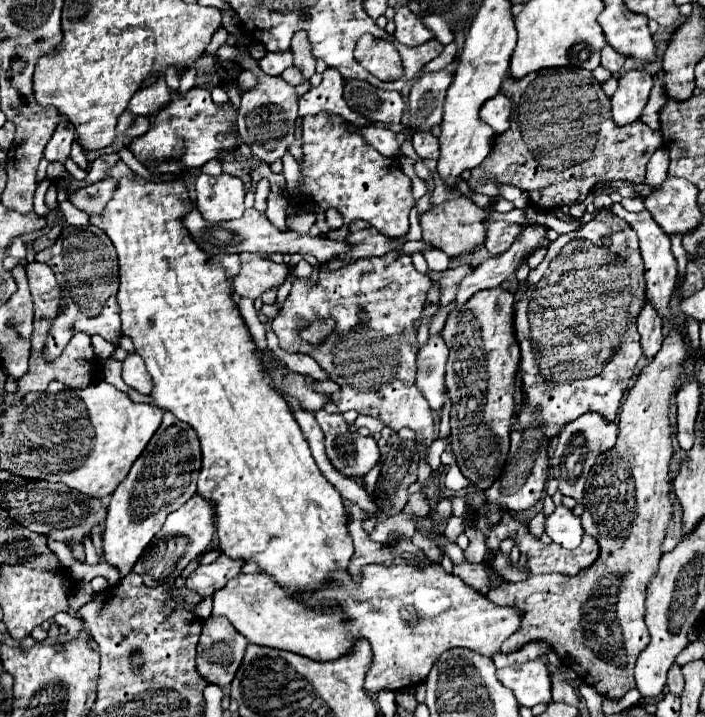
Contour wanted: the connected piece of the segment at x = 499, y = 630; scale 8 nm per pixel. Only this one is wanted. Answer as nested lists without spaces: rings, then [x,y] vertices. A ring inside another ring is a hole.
[[[401,562],[397,566],[371,564],[359,572],[359,578],[361,582],[357,586],[357,582],[351,578],[347,570],[329,574],[327,582],[321,586],[321,590],[317,588],[315,596],[311,598],[313,604],[303,608],[303,604],[295,600],[289,594],[289,590],[279,586],[273,580],[273,576],[265,572],[239,574],[237,578],[229,580],[223,590],[213,594],[213,616],[229,618],[231,624],[237,628],[237,632],[241,632],[251,644],[295,652],[317,662],[337,660],[349,654],[357,640],[367,640],[371,644],[373,660],[367,670],[363,688],[369,694],[377,694],[381,690],[391,690],[391,692],[409,690],[409,686],[425,682],[433,662],[445,650],[451,650],[451,648],[469,648],[483,656],[493,656],[495,652],[499,652],[499,646],[503,644],[503,640],[507,640],[521,626],[519,610],[489,602],[489,598],[481,596],[477,590],[473,590],[471,586],[465,586],[461,578],[447,574],[441,564],[425,564],[425,566],[407,564],[407,562]],[[407,606],[415,610],[415,622],[399,614],[399,610]]]

